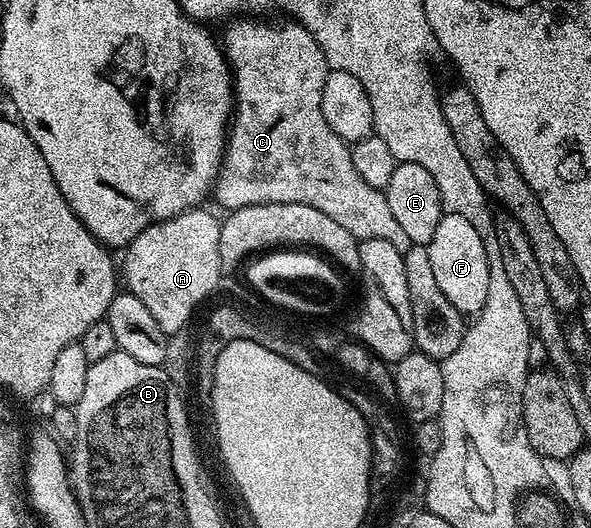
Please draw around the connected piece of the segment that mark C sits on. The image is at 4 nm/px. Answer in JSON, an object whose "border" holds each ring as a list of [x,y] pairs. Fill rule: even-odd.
{"border":[[[238,16],[233,20],[227,21],[230,22],[226,26],[226,31],[223,34],[220,34],[220,45],[226,55],[226,61],[230,63],[232,67],[232,81],[234,84],[234,105],[232,107],[232,117],[230,120],[230,125],[228,127],[228,133],[226,136],[226,150],[222,153],[222,163],[220,164],[220,168],[218,169],[218,175],[216,176],[216,180],[214,181],[214,189],[212,191],[212,198],[215,198],[216,201],[219,202],[220,205],[223,206],[223,211],[229,212],[231,210],[239,210],[240,208],[244,208],[245,206],[251,206],[252,204],[308,204],[308,208],[317,208],[318,211],[324,212],[324,216],[328,216],[331,220],[336,220],[336,224],[340,224],[345,228],[346,231],[352,232],[352,236],[359,240],[364,238],[371,238],[372,240],[388,240],[388,244],[393,244],[398,250],[403,252],[411,249],[412,243],[410,242],[407,233],[403,231],[403,226],[399,225],[399,221],[392,216],[392,211],[388,208],[388,200],[386,199],[385,193],[381,190],[377,190],[376,188],[372,188],[372,184],[367,184],[363,179],[361,179],[360,175],[356,173],[356,167],[352,164],[352,156],[350,155],[350,146],[348,143],[342,139],[340,136],[336,134],[328,126],[325,122],[323,109],[321,108],[321,94],[324,92],[324,84],[325,78],[328,73],[328,67],[326,65],[326,57],[324,56],[324,52],[320,48],[320,44],[316,44],[316,40],[310,33],[308,33],[304,27],[301,26],[300,23],[293,20],[281,20],[282,22],[253,22],[253,17],[250,16]]]}

